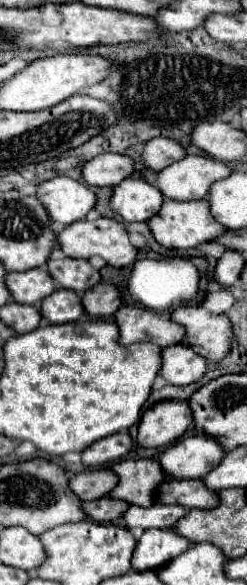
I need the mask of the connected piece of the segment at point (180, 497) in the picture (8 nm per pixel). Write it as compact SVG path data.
M168 478L158 488L158 500L164 504L180 504L186 508L216 508L218 506L218 492L210 490L204 480L176 480Z

